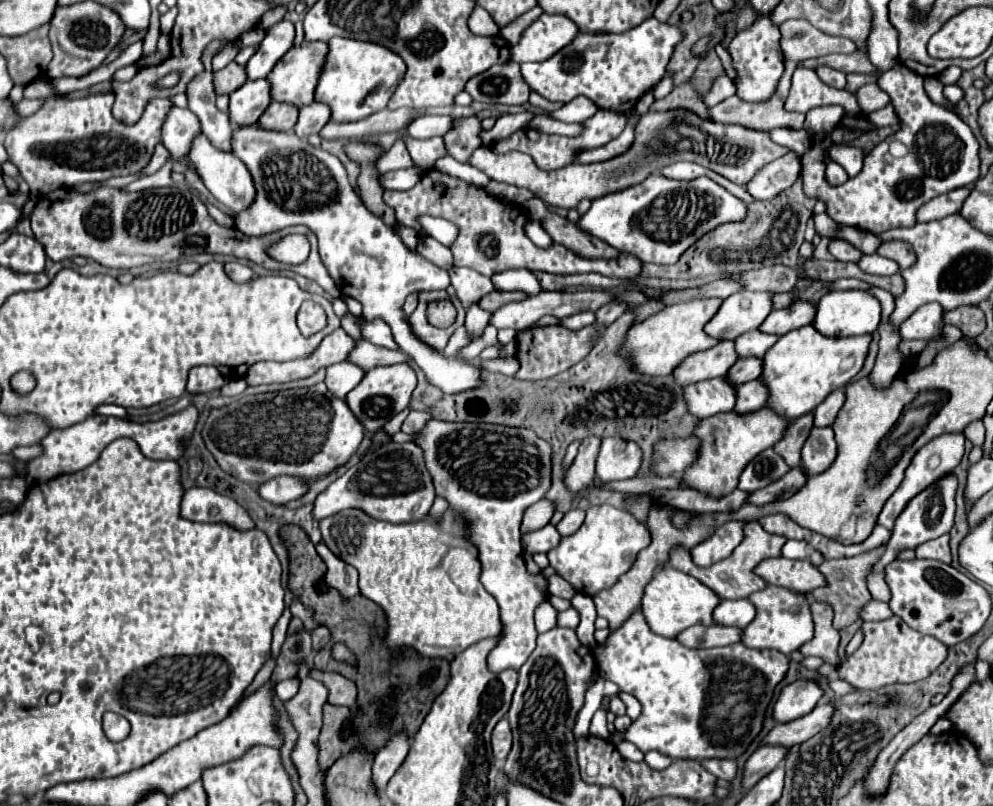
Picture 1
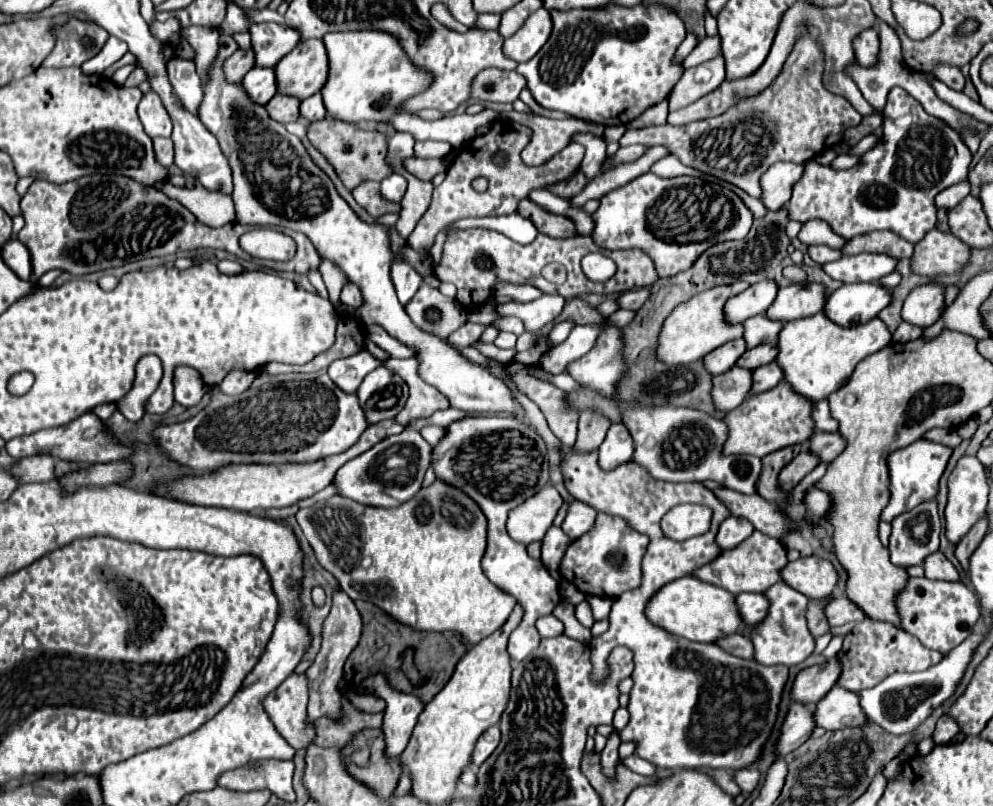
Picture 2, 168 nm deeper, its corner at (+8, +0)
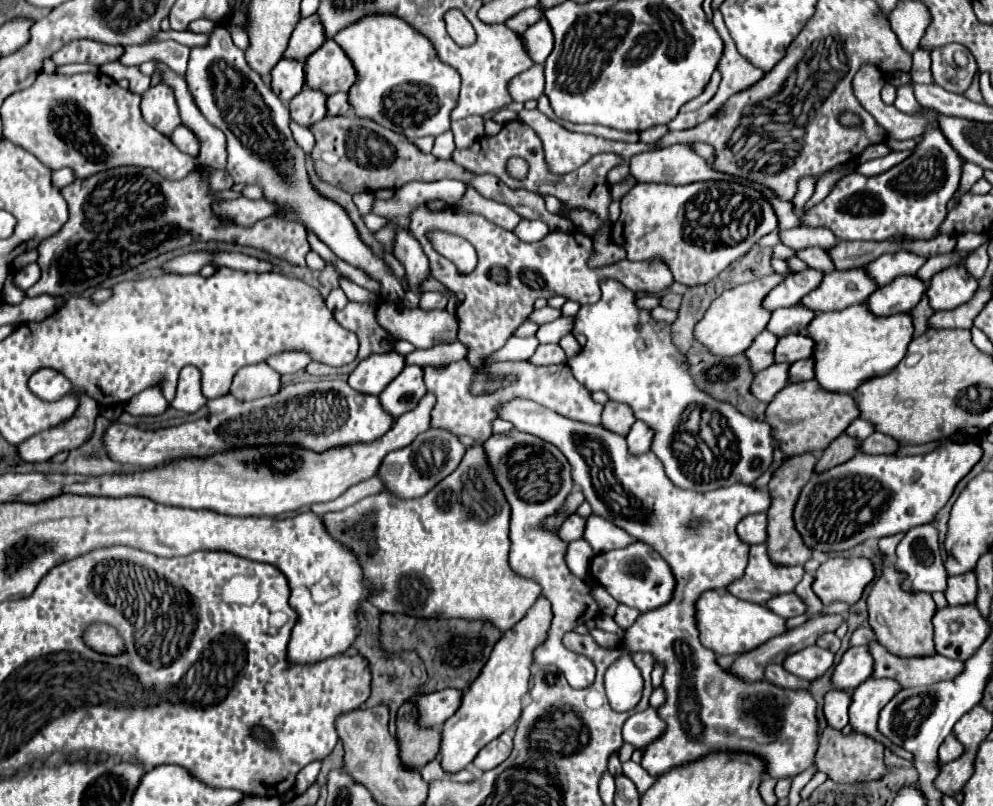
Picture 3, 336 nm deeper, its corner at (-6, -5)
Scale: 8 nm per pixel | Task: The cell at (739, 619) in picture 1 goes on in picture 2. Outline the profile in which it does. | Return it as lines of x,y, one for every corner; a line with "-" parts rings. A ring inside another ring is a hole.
740,593
736,595
738,609
742,609
742,621
746,625
756,625
766,617
768,611
768,601
762,593

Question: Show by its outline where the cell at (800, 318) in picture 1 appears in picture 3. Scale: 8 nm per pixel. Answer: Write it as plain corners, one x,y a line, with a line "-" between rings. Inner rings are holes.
864,268
852,270
834,270
824,274
822,284
802,298
804,306
810,306
816,312
834,312
844,310
852,304
864,304
868,296
876,290
876,282
864,274

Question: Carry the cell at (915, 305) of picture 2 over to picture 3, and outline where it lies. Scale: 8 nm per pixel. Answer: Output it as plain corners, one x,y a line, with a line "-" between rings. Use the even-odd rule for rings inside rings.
950,266
932,276
926,294
934,310
952,310
968,302
976,288
976,278
970,276
964,266

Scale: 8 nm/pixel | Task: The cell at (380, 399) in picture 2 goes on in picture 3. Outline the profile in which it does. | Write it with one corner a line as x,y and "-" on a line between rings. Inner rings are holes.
406,366
380,394
382,406
394,418
416,408
418,400
426,394
424,386
424,370
420,366

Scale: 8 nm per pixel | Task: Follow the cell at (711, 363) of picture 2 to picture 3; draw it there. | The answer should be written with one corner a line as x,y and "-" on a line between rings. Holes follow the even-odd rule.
764,330
764,332
752,342
752,346
748,348
746,356
750,358
750,362
752,362
752,370
754,370
754,372
766,370
768,366
774,364
772,354
774,354
774,346
776,346
776,342
778,342
776,334
772,334
772,332
768,332
768,330

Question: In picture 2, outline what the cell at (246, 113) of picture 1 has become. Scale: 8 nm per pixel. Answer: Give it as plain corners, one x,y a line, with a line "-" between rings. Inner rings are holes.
254,67
246,73
246,77
242,79
242,87
246,91
246,95
258,103
258,105
266,105
274,95
276,95
276,77
274,77
274,69
262,69
262,67

